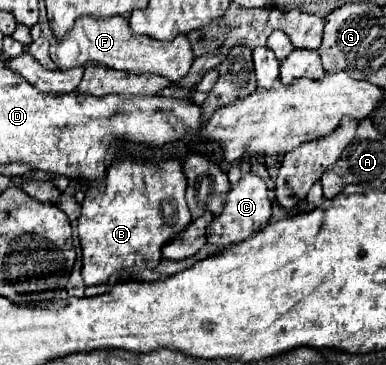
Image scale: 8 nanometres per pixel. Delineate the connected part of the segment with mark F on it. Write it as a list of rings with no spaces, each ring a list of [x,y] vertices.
[[[80,16],[74,22],[74,28],[64,38],[52,40],[50,56],[58,64],[60,70],[70,70],[70,68],[88,66],[88,64],[102,64],[114,70],[124,70],[124,72],[158,74],[172,82],[182,80],[196,58],[186,34],[180,34],[170,42],[160,42],[150,36],[134,34],[124,16],[112,16],[112,18]]]

